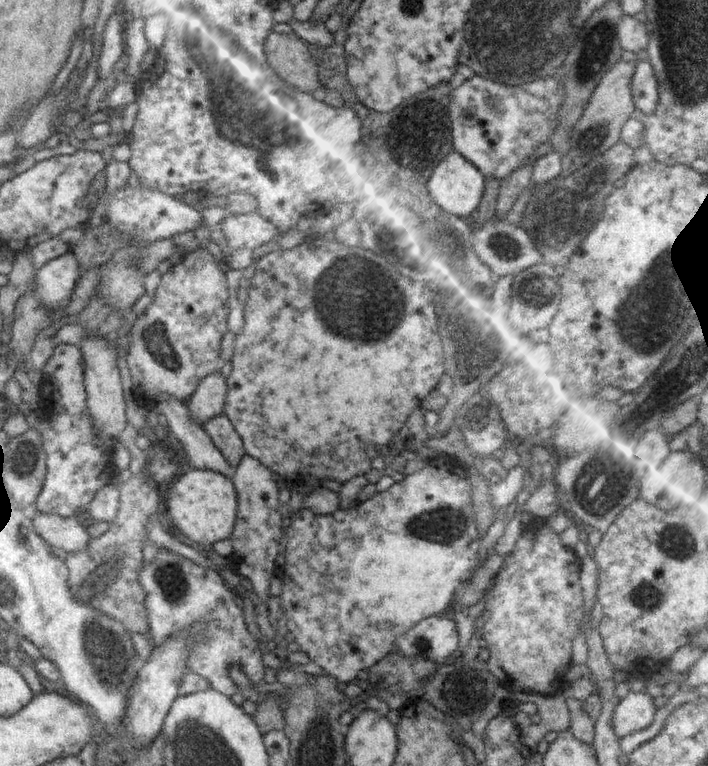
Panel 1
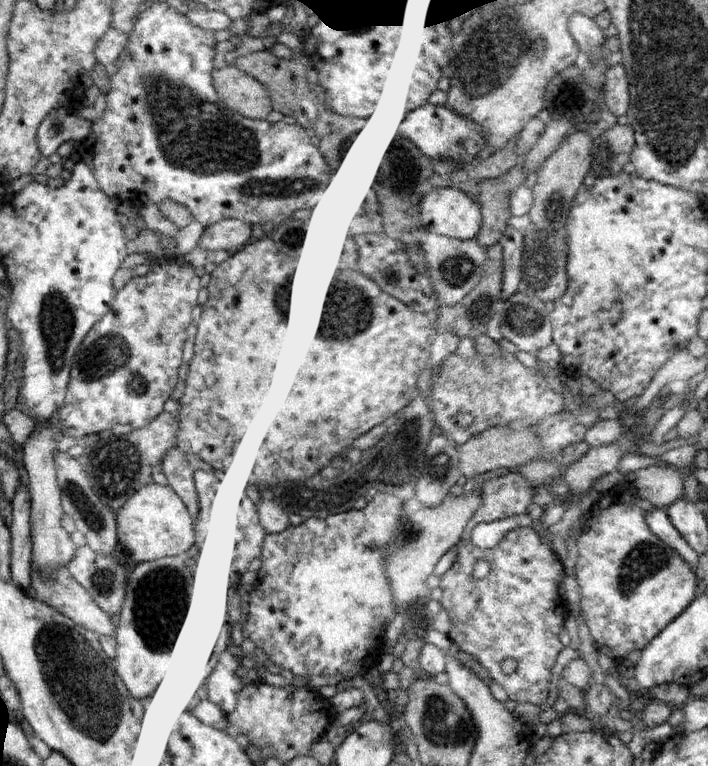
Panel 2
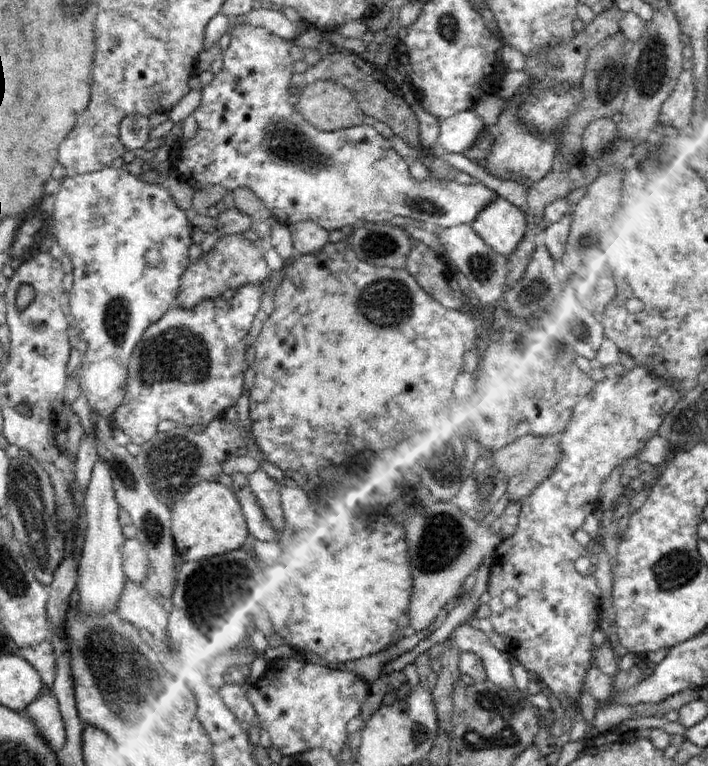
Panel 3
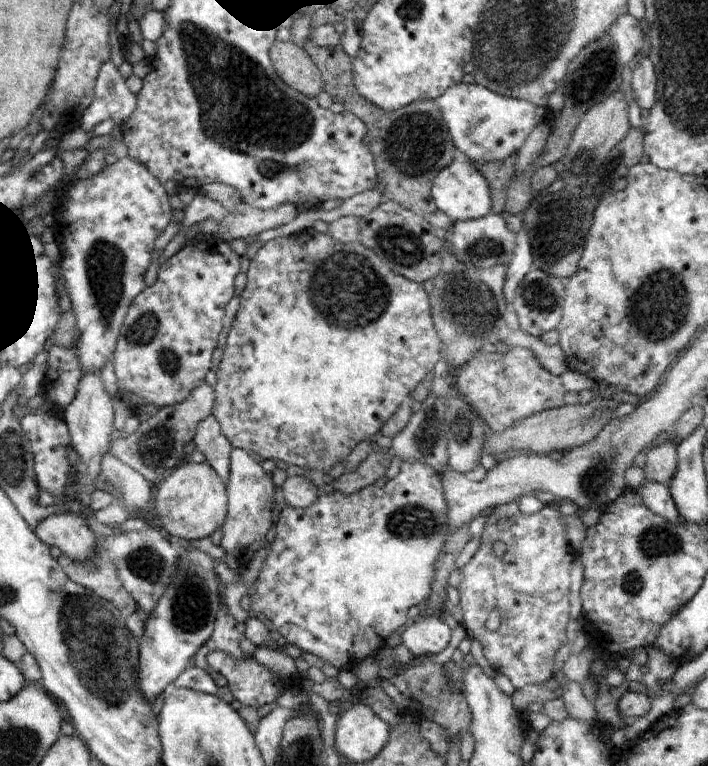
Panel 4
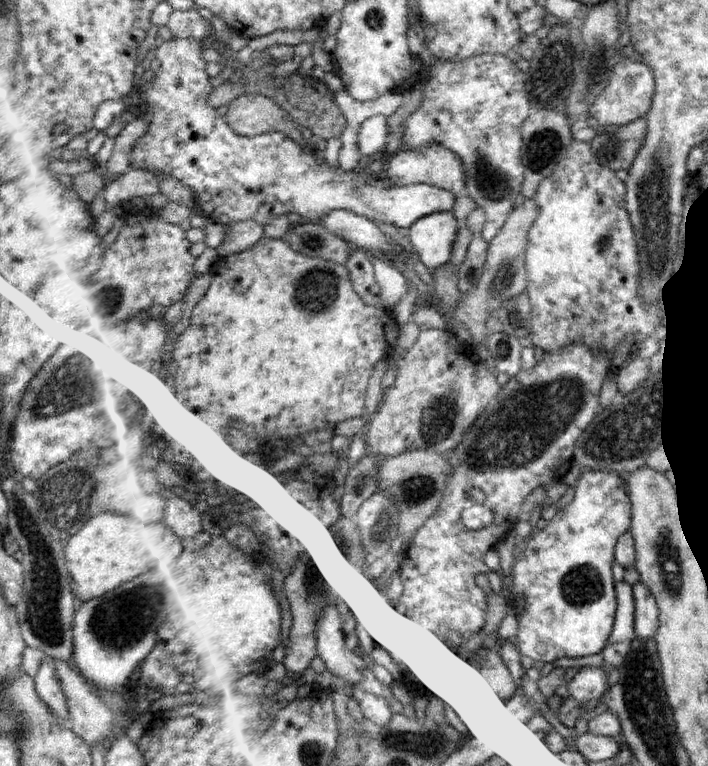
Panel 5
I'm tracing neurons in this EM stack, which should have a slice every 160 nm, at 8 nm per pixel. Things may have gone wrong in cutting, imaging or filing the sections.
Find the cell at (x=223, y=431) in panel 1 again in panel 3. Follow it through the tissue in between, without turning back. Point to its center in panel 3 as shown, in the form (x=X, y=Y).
(x=259, y=526)

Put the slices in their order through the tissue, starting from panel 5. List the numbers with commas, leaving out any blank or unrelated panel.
5, 3, 2, 4, 1

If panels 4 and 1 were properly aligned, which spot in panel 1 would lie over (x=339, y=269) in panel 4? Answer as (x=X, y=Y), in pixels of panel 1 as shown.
(x=346, y=275)

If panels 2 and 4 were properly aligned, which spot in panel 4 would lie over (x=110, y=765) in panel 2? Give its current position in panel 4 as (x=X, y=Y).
(x=124, y=738)

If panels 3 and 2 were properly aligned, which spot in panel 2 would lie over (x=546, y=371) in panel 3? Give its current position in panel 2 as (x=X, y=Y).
(x=495, y=373)

